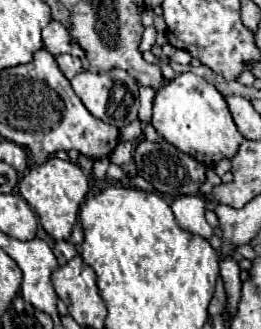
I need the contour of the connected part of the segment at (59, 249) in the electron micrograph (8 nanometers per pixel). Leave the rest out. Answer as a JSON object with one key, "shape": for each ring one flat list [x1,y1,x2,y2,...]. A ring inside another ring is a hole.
{"shape":[[55,242,53,254,55,254,55,258,57,258,59,264,65,264,75,254,75,248,71,244,67,244,67,242]]}

